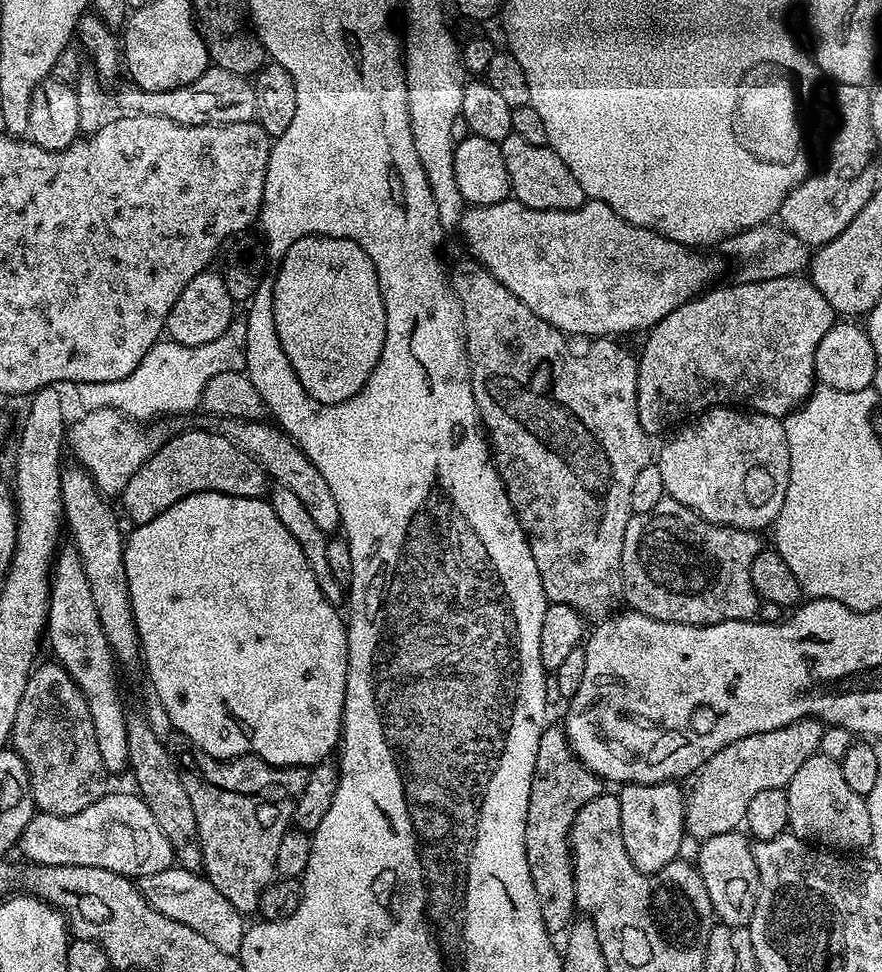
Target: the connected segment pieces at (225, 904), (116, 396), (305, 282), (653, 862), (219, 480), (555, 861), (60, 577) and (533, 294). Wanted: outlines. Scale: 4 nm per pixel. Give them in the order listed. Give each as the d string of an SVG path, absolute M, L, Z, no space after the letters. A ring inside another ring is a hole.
M179 866L166 870L158 870L158 874L139 877L138 887L146 902L158 910L166 918L174 918L174 922L182 922L182 926L190 926L197 934L202 934L222 954L236 956L242 946L246 927L245 913L234 910L234 905L227 898L222 898L218 890L208 881L208 877L200 872L191 872Z
M234 318L226 330L212 342L199 346L183 346L162 338L146 352L133 373L116 382L82 383L74 392L83 411L102 408L117 409L138 422L148 422L158 414L184 414L201 405L205 386L217 374L246 370L247 321Z
M308 235L303 236L290 246L286 255L281 257L278 264L279 270L276 280L272 282L275 290L274 294L274 318L275 328L278 330L279 341L282 342L282 348L286 351L286 356L294 368L298 380L302 382L303 388L315 401L322 402L324 405L341 404L354 397L364 388L364 384L369 380L374 366L381 356L382 346L385 344L385 304L381 296L381 286L378 282L377 268L371 261L369 254L362 246L358 246L352 239L334 238L333 236Z
M676 782L662 784L625 784L619 789L622 810L622 846L630 854L630 862L646 874L657 872L681 855L680 835L685 835L685 793Z
M219 431L212 432L180 432L177 436L172 436L164 445L157 447L152 453L152 457L145 462L141 468L126 482L124 491L120 493L119 503L124 503L124 512L132 519L133 525L150 522L150 518L158 518L162 510L170 510L174 502L186 498L190 494L199 492L221 492L231 496L255 496L263 497L270 488L270 477L264 471L256 459L250 454L246 454L234 446L232 440L220 435Z
M545 727L538 738L538 758L534 762L530 806L526 814L526 862L534 882L534 894L538 894L542 922L546 922L546 930L550 933L563 933L578 912L572 847L568 844L576 812L582 810L590 798L598 798L605 792L605 781L595 776L574 754L563 727Z
M65 543L57 551L51 578L47 647L48 644L52 647L52 652L56 655L53 656L55 663L61 664L70 678L74 678L78 690L82 690L82 698L86 698L86 706L90 706L90 722L94 722L94 738L98 742L98 751L102 754L102 766L106 766L109 774L127 773L130 758L130 746L126 743L128 712L120 697L120 684L116 681L118 665L110 650L110 642L106 642L106 634L102 634L102 622L98 622L94 593L90 590L86 569L82 566L82 558L74 543Z
M509 198L490 206L469 207L465 211L464 217L460 219L458 232L459 235L464 235L469 250L473 252L469 253L484 265L485 270L494 274L494 278L498 278L498 282L502 282L502 286L506 286L506 290L510 290L510 294L514 294L514 298L526 302L526 306L530 306L530 310L534 310L534 314L538 314L538 318L550 322L550 326L554 326L572 338L575 336L620 338L623 332L647 333L655 324L662 322L662 318L666 318L666 314L670 314L670 310L678 310L678 306L682 306L688 300L693 300L709 286L717 283L716 268L708 257L703 256L705 254L703 251L693 250L686 244L674 242L670 238L646 230L638 222L632 221L631 224L630 221L628 216L614 214L612 205L601 200L585 199L584 204L578 210L534 210L522 206L515 198Z

